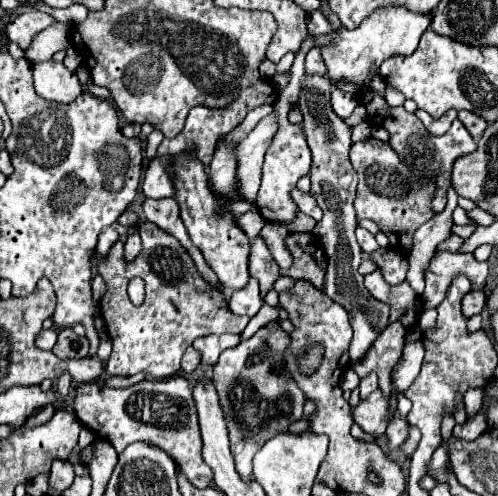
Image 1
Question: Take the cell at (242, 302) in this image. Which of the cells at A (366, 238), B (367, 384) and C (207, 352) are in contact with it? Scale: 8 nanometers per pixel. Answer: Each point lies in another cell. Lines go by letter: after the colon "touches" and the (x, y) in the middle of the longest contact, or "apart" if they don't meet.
A: apart
B: apart
C: apart

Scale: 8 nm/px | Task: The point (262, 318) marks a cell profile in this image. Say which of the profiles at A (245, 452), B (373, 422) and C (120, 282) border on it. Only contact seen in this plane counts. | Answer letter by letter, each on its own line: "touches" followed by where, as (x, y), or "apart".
A: touches (258, 329)
B: apart
C: touches (245, 327)

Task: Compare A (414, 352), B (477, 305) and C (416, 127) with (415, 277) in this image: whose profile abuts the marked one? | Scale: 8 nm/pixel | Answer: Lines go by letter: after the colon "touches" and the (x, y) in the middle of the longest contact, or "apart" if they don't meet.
A: apart
B: apart
C: touches (446, 201)

